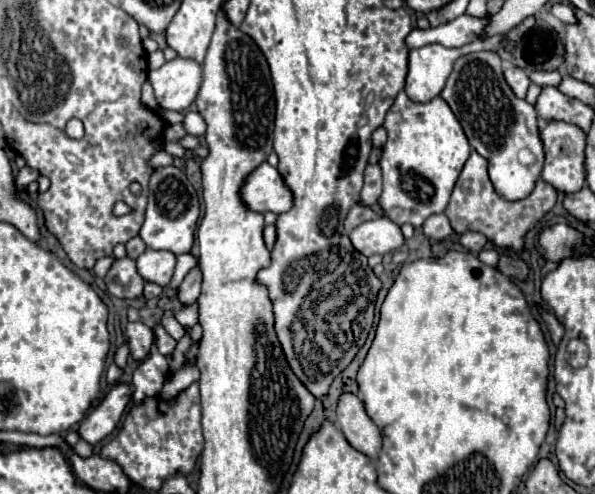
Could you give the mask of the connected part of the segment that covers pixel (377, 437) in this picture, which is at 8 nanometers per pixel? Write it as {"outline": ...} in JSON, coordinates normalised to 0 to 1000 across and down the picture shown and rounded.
{"outline":[[[578,798],[568,814],[568,866],[592,907],[632,931],[642,907],[642,879],[618,846],[612,818],[595,798]]]}

